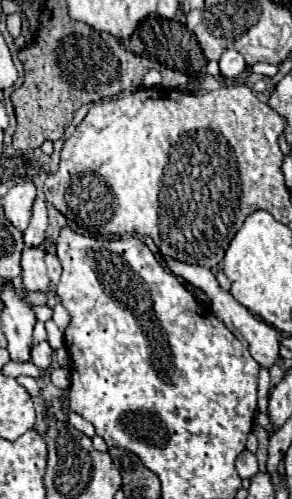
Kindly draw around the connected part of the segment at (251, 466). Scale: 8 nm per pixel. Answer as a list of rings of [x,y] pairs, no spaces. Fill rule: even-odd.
[[[247,449],[237,457],[235,467],[237,467],[237,473],[239,473],[243,479],[251,479],[251,477],[259,471],[259,467],[257,467],[257,457],[255,457],[251,451],[247,451]]]

